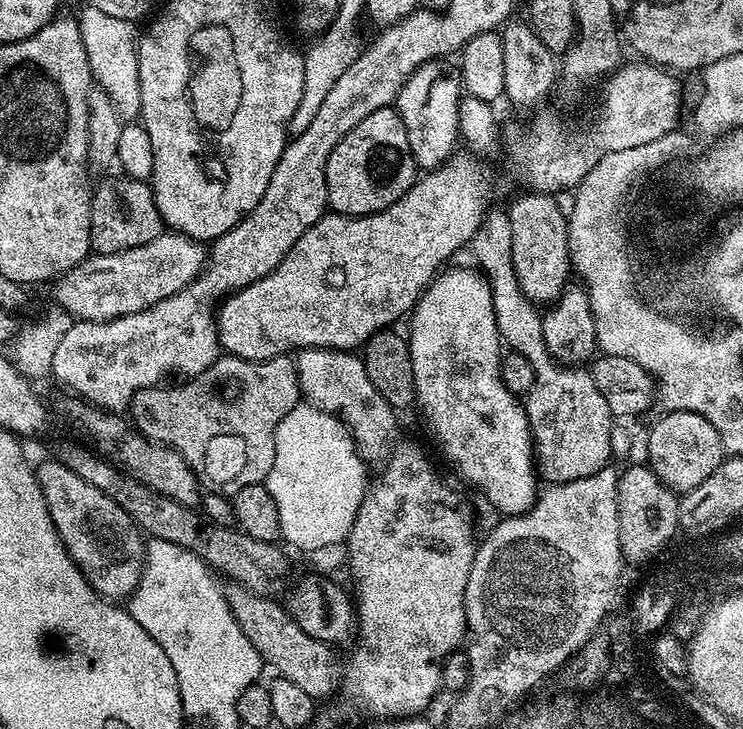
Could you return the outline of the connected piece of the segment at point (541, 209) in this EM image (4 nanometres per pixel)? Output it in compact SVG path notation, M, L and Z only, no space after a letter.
M531 190L523 193L512 205L506 208L510 218L510 246L512 247L512 261L514 262L514 274L518 278L518 284L522 290L532 299L537 306L548 306L557 301L563 295L570 281L568 276L573 275L570 252L567 249L567 222L565 209L560 209L560 204L555 195L546 192L534 192Z

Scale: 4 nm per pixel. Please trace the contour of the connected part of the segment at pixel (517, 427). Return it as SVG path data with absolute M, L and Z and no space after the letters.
M448 266L437 275L436 279L425 288L420 295L415 308L410 313L412 320L412 333L407 333L406 339L410 346L410 358L414 362L414 386L416 387L415 403L420 404L420 412L424 415L424 420L428 423L428 428L432 431L434 439L440 443L440 452L456 467L456 472L460 476L465 476L472 484L480 487L480 492L488 496L488 500L504 516L521 516L527 512L538 499L538 465L534 455L534 445L532 442L532 427L528 425L528 415L524 413L524 405L518 399L517 393L509 390L504 385L504 379L500 373L500 357L502 355L502 341L498 322L494 314L494 302L492 301L492 286L488 282L488 277L483 271L472 268L452 268Z

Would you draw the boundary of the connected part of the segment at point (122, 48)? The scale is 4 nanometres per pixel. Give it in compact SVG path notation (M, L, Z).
M85 6L78 13L82 46L86 50L86 58L90 62L90 70L95 83L106 94L110 94L110 102L118 110L122 118L139 117L140 114L140 75L138 74L138 28L131 20L113 18L103 10Z

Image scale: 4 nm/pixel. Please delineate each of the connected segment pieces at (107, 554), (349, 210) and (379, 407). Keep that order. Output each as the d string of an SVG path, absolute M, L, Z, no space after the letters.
M63 463L44 464L35 469L36 481L40 483L42 494L48 503L50 518L66 546L66 550L74 558L74 562L80 565L84 576L92 583L92 588L99 596L109 602L124 602L132 595L132 591L138 586L144 569L144 550L146 547L145 533L132 521L130 514L118 506L102 490L90 486L78 474L64 467Z
M392 106L374 110L334 146L326 162L328 208L345 216L369 216L398 202L417 179L418 165L399 112Z
M301 348L295 353L294 359L303 399L307 403L337 416L348 427L348 433L352 435L352 441L356 443L358 454L363 458L365 465L383 465L392 455L394 445L397 443L396 416L398 416L398 412L397 409L388 405L386 398L382 398L382 394L378 394L378 390L374 390L374 382L370 382L370 378L366 374L363 359L355 351L339 348Z

